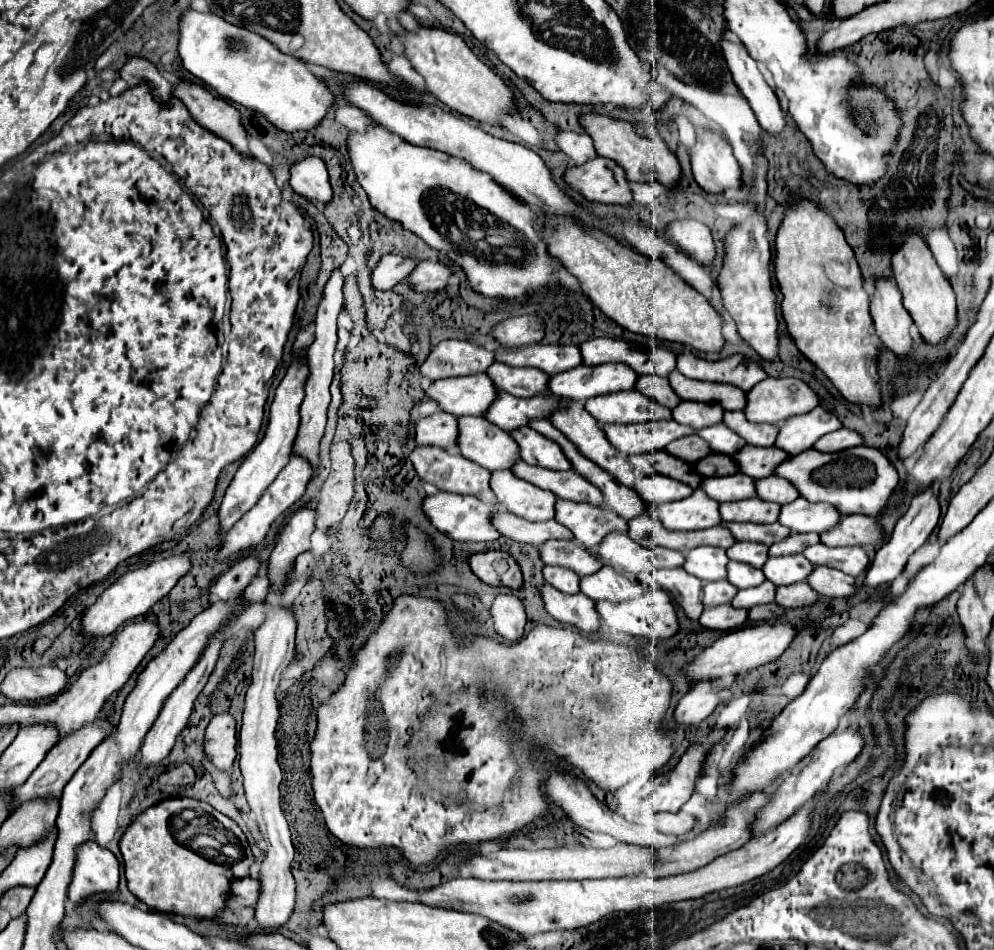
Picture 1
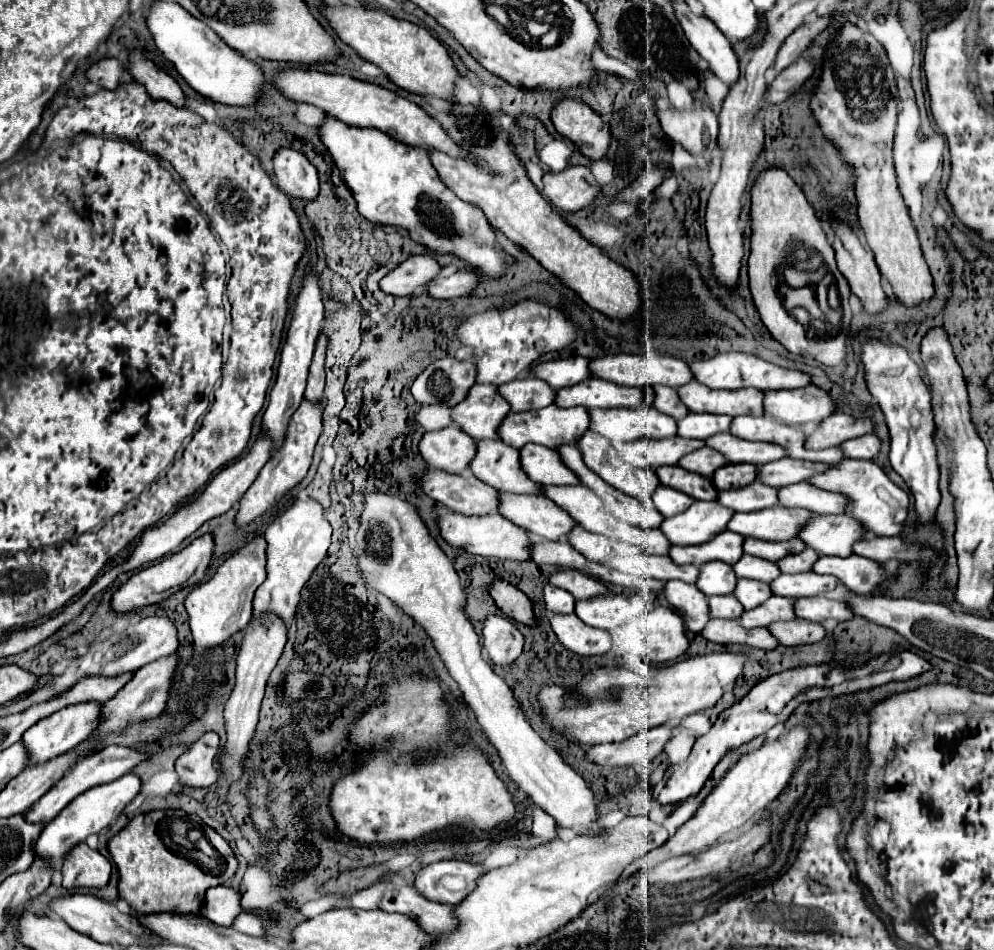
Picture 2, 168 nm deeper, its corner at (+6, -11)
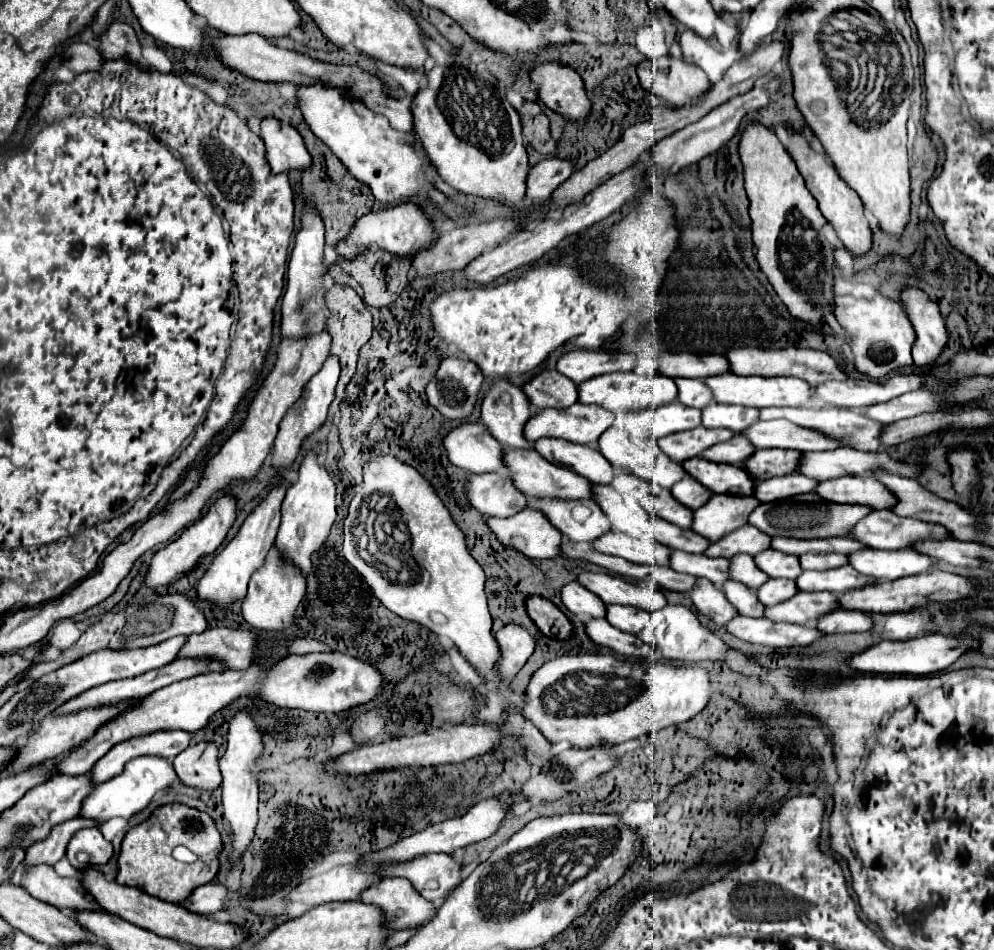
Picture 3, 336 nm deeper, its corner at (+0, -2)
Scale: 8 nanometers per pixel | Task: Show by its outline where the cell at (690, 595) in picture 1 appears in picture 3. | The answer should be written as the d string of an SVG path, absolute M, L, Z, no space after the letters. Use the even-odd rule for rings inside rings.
M696 578L696 584L690 590L690 600L700 614L712 616L718 626L724 626L736 616L736 610L728 604L726 596L710 580Z

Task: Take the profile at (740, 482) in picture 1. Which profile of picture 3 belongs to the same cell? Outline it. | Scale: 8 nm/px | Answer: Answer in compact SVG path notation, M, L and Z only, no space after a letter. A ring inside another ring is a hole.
M792 472L790 476L778 476L778 478L756 482L754 498L760 502L776 502L776 500L792 498L796 494L812 492L814 488L816 488L816 480Z

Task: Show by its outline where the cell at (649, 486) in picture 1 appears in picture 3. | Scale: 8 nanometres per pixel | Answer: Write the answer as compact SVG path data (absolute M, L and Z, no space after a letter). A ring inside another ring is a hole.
M684 476L684 480L676 482L670 488L670 492L680 504L684 504L690 510L700 508L700 504L708 502L708 498L712 496L712 492L708 492L708 488L702 488L702 484L698 484L696 480L690 480L690 476Z

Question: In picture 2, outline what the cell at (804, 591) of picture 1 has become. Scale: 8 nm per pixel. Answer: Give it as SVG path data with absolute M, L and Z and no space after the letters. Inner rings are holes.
M826 597L796 599L794 609L796 609L796 617L806 619L806 621L816 621L816 623L824 623L828 619L834 619L834 621L854 619L854 613L844 601L832 601Z

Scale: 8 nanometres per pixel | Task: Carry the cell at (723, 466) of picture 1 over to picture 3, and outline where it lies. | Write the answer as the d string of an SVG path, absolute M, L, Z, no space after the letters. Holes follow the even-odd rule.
M756 450L746 462L744 470L754 482L768 480L772 476L786 476L796 472L800 452L796 450Z

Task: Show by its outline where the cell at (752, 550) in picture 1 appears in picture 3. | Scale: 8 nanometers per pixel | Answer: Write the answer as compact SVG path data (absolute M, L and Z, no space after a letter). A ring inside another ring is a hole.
M768 548L764 552L758 552L754 556L754 562L770 578L790 578L790 580L794 580L802 572L796 556L784 554L784 552L772 550L772 548Z

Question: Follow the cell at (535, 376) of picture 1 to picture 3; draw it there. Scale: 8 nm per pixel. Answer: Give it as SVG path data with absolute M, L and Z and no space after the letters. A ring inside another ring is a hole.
M556 370L540 372L530 382L526 382L522 386L522 390L528 396L534 410L542 410L542 408L548 408L548 406L568 408L578 398L576 384L568 378L564 378Z

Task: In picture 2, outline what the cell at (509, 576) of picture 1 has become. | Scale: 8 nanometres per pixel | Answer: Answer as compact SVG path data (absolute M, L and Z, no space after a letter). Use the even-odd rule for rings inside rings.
M498 579L490 585L490 595L504 615L508 615L510 619L514 619L526 627L534 627L536 619L532 613L532 601L520 589Z

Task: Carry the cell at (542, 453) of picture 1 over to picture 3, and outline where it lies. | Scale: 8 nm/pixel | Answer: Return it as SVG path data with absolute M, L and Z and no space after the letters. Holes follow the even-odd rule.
M544 438L534 442L536 452L544 456L544 460L558 464L562 468L574 470L576 474L592 480L592 484L610 484L614 476L614 468L608 460L598 452L582 444L566 442L560 438Z

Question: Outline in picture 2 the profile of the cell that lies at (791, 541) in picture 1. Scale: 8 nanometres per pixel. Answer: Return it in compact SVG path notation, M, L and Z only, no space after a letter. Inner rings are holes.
M806 549L798 555L784 557L782 561L778 561L778 567L782 569L782 573L804 573L804 571L812 571L816 561L818 561L818 555L814 553L814 549Z

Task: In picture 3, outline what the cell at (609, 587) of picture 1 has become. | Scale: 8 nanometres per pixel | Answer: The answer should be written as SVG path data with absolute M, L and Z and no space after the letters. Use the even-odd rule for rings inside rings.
M608 604L608 606L604 606L606 608L606 620L612 624L612 626L616 626L616 628L620 628L620 630L624 630L624 632L640 632L644 626L646 626L646 622L648 622L648 618L650 618L650 614L648 612L644 612L642 608L632 608L632 606L616 606L616 604Z

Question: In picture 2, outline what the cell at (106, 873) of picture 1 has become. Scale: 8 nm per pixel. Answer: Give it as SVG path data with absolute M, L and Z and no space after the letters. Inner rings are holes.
M78 843L68 857L64 859L62 867L62 885L64 889L74 889L74 887L106 887L110 879L112 865L110 861L90 849L86 843Z

